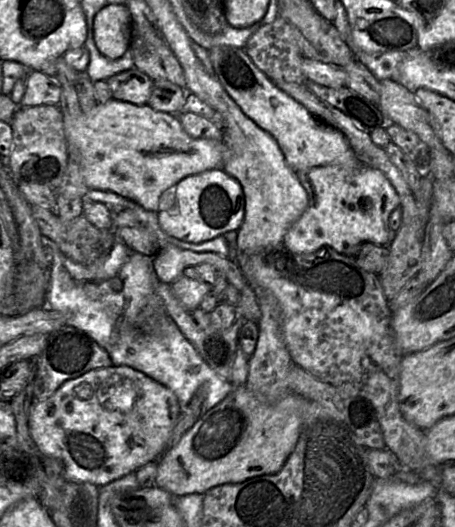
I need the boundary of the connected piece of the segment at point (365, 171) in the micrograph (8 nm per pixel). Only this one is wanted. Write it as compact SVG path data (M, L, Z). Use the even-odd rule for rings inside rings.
M329 164L296 174L306 190L308 205L284 236L283 243L289 250L312 253L329 247L346 255L365 242L390 245L395 232L389 227L389 216L400 207L400 197L383 172L364 164L360 167Z

